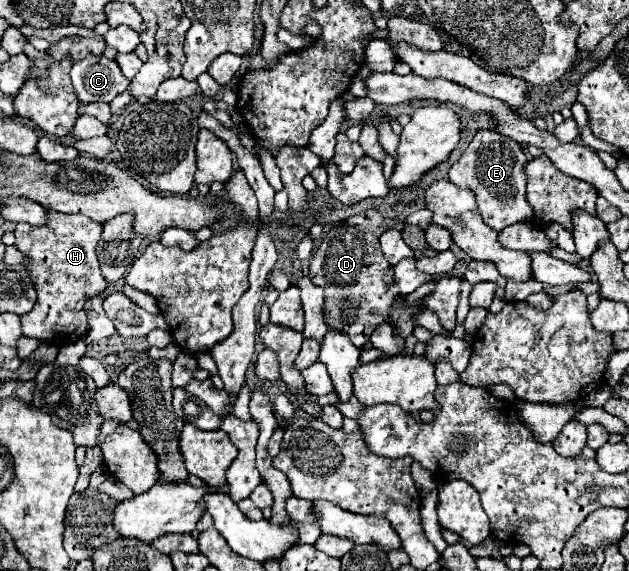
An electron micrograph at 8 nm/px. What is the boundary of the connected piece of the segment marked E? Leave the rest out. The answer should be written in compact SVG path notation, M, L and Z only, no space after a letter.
M480 130L468 144L462 158L450 168L450 182L458 188L468 188L476 194L476 204L482 220L494 228L504 230L516 222L532 220L532 206L526 202L526 166L528 158L522 146L494 130Z

